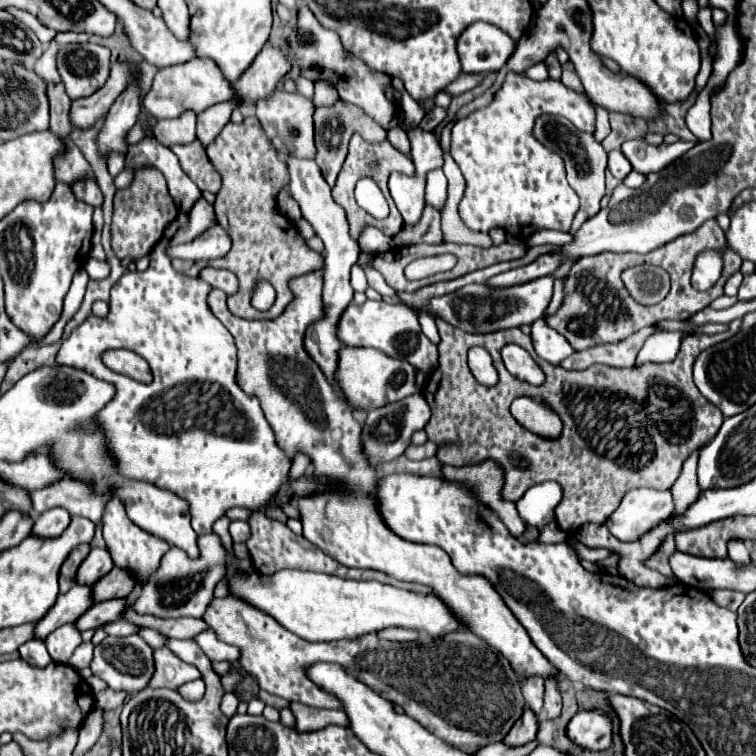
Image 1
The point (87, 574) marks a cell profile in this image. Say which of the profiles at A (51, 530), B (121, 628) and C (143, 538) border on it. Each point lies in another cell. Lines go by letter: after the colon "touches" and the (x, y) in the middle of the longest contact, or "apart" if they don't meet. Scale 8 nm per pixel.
A: apart
B: apart
C: touches (110, 555)

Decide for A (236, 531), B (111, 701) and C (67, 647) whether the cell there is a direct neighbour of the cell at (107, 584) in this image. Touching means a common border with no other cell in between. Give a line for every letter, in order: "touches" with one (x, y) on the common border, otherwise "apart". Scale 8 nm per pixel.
A: apart
B: apart
C: apart

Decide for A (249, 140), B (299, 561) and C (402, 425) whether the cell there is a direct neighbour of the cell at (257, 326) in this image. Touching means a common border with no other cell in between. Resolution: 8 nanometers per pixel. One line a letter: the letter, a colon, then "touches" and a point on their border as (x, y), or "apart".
A: touches (284, 308)
B: touches (364, 568)
C: touches (363, 445)

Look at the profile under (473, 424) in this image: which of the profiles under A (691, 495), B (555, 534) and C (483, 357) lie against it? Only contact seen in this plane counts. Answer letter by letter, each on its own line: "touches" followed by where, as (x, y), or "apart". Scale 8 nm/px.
A: touches (681, 468)
B: touches (562, 529)
C: touches (493, 365)

